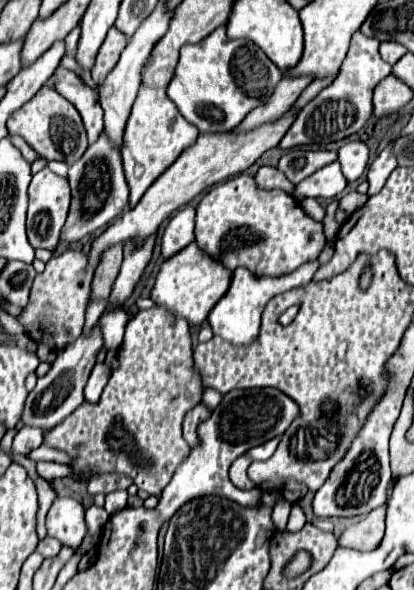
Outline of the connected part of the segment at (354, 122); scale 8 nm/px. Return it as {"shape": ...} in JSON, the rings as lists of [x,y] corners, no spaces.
{"shape":[[[360,31],[354,33],[348,49],[348,57],[344,59],[340,69],[340,75],[330,87],[318,93],[318,97],[314,97],[300,111],[298,119],[294,121],[286,137],[280,141],[280,149],[292,149],[296,145],[326,145],[332,141],[346,139],[348,135],[354,135],[364,127],[364,123],[372,115],[372,91],[392,71],[392,67],[382,61],[378,53],[378,45],[380,41],[364,37]]]}

